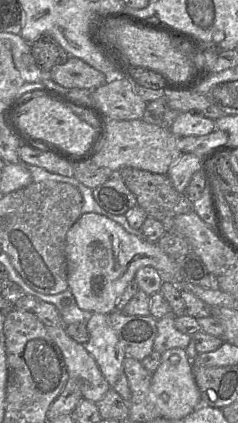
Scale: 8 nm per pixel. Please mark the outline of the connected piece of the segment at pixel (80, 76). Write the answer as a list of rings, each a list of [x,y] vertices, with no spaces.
[[[69,57],[66,63],[53,67],[50,79],[66,88],[89,90],[107,82],[107,76],[104,73],[76,57]]]

